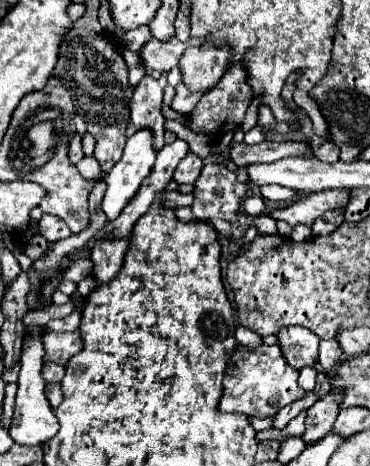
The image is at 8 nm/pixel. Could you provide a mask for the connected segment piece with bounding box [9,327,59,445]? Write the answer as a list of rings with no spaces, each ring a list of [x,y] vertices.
[[[27,327],[31,337],[23,343],[23,353],[21,353],[21,373],[19,373],[19,389],[17,389],[17,405],[15,405],[15,415],[11,423],[11,437],[19,445],[43,445],[49,441],[53,435],[59,431],[57,417],[47,401],[45,395],[45,379],[41,375],[41,359],[43,359],[43,343],[41,343],[41,329],[39,327]]]

